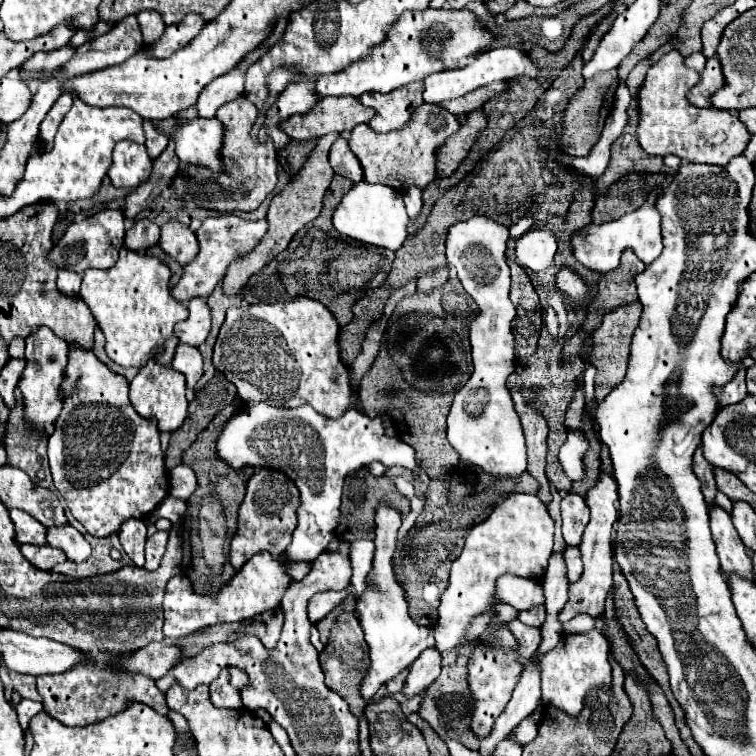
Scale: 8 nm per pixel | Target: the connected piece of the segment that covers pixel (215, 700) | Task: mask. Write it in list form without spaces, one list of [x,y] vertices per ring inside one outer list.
[[[225,671],[221,673],[221,679],[213,681],[209,687],[211,701],[216,707],[229,709],[244,707],[239,693],[229,685]]]

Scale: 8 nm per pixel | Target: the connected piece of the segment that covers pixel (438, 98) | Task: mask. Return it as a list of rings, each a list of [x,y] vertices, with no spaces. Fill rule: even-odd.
[[[493,47],[489,49],[489,53],[481,53],[481,57],[475,57],[473,63],[461,67],[461,69],[449,69],[449,71],[441,71],[441,73],[433,73],[429,77],[425,77],[425,93],[423,99],[427,103],[441,103],[447,99],[457,99],[467,95],[473,89],[479,89],[483,85],[489,85],[493,81],[505,81],[505,79],[513,79],[513,77],[535,77],[539,73],[539,65],[521,49],[515,47]]]

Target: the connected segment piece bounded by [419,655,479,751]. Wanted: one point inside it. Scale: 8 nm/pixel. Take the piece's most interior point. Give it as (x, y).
(447, 706)

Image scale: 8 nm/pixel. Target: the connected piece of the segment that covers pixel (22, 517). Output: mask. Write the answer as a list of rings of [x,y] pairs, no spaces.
[[[9,509],[9,515],[11,515],[11,521],[15,523],[15,533],[19,543],[35,543],[35,545],[47,543],[45,527],[39,521],[35,521],[29,513],[21,509]]]

